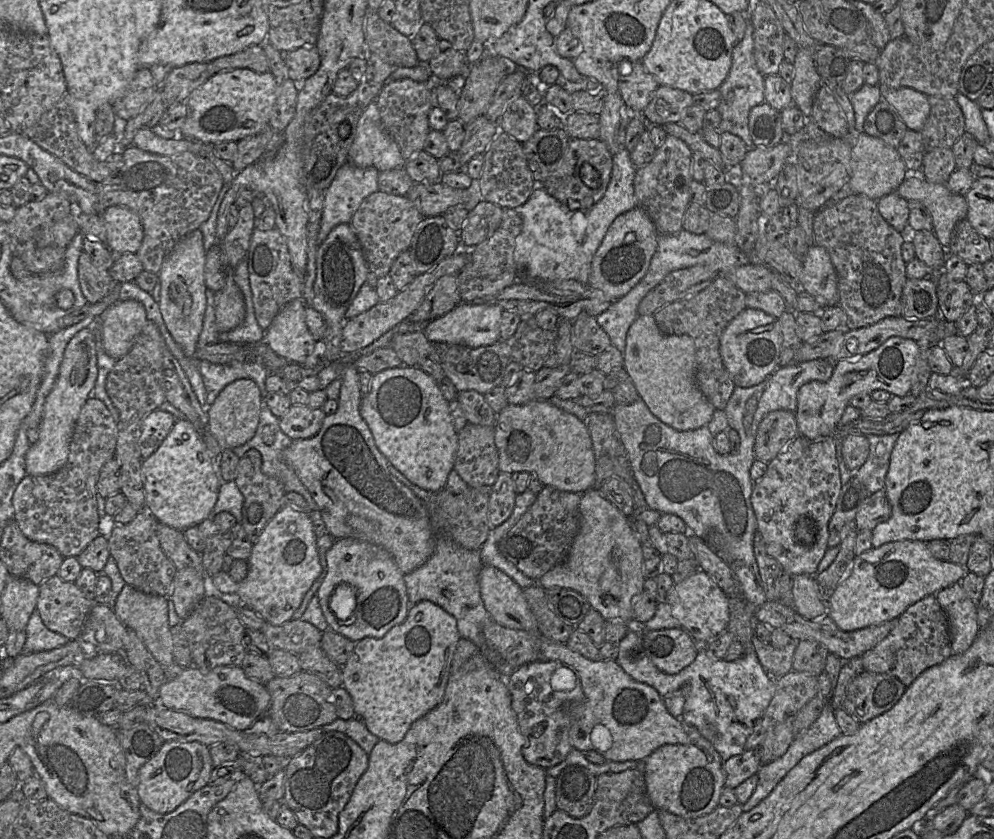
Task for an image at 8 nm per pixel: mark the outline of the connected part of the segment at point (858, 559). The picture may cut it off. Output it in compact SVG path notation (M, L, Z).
M900 540L855 556L849 576L836 587L827 602L827 616L843 631L854 631L898 618L909 606L952 584L969 570L949 560L935 558L928 542Z

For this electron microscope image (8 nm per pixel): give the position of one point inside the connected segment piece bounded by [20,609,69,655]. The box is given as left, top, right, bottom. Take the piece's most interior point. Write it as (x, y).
(39, 638)

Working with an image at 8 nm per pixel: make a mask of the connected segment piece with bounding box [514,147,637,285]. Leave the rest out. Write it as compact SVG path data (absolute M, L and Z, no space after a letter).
M620 148L613 155L613 167L610 182L603 197L588 210L570 210L566 204L558 201L537 184L528 200L518 209L522 218L522 229L516 237L514 262L517 269L517 280L569 280L574 279L588 285L592 259L613 221L621 214L635 208L634 178L637 168L631 161L630 152Z

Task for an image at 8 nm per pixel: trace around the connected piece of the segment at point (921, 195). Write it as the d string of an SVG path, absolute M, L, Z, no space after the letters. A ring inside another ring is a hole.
M909 173L895 191L906 200L921 201L930 211L933 232L947 250L953 229L967 216L966 197L950 191L946 184L931 183L920 173Z

